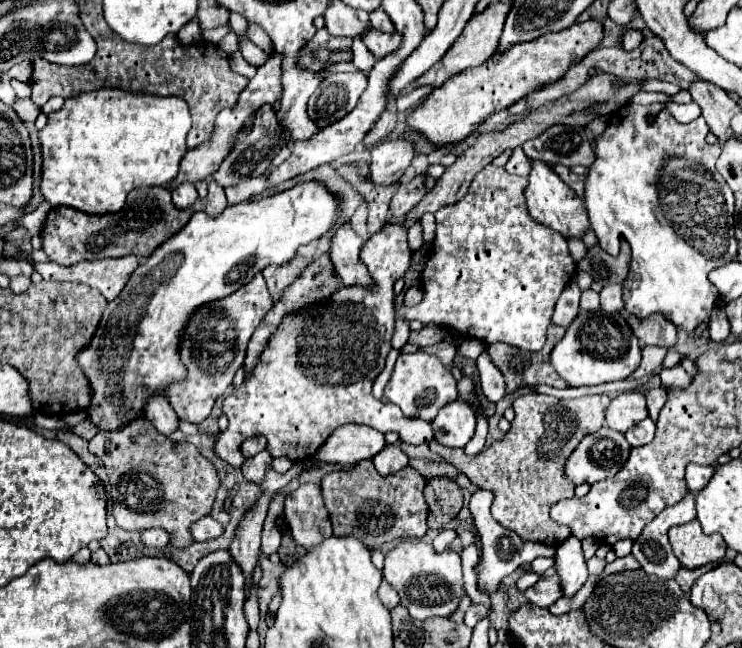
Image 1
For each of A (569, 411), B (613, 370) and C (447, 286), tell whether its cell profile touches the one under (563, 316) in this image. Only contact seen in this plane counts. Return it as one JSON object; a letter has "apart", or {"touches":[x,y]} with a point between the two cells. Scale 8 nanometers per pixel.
{"A":"apart","B":{"touches":[574,319]},"C":{"touches":[557,300]}}

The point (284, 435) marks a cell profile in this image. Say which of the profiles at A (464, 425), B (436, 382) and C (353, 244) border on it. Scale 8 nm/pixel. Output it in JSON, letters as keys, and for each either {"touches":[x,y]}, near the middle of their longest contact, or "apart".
{"A":{"touches":[432,430]},"B":{"touches":[404,414]},"C":{"touches":[367,271]}}

